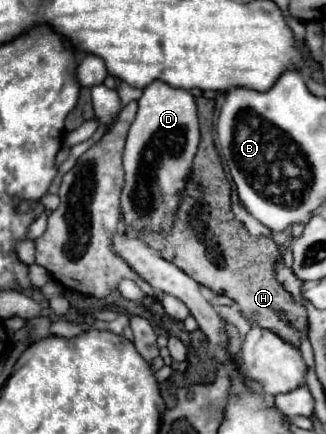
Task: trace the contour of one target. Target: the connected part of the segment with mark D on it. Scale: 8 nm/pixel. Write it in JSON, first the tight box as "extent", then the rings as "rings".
{"extent":[121,81,199,233],"rings":[[[163,81],[149,83],[139,99],[139,111],[131,123],[123,155],[125,185],[121,191],[121,215],[129,233],[137,233],[145,227],[153,231],[171,229],[173,211],[179,207],[197,145],[199,119],[195,97],[185,89],[169,87]]]}

